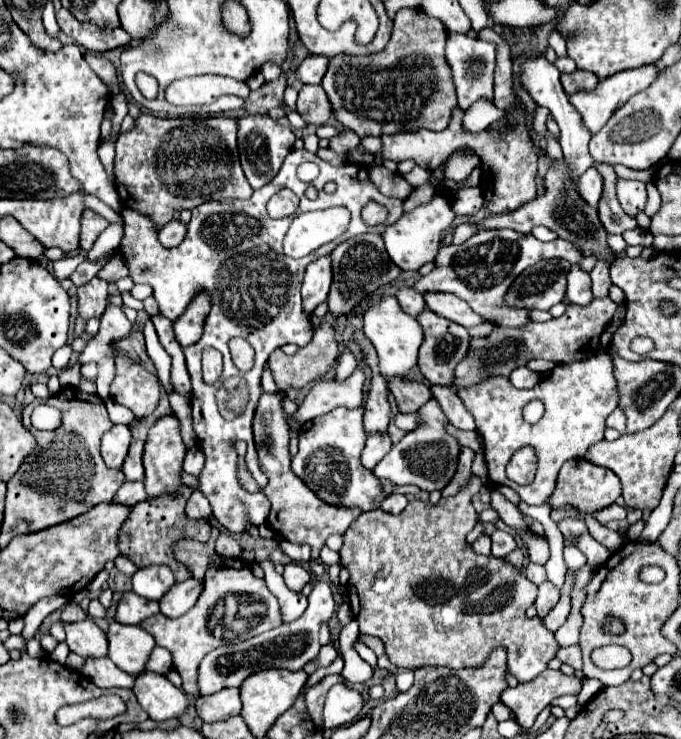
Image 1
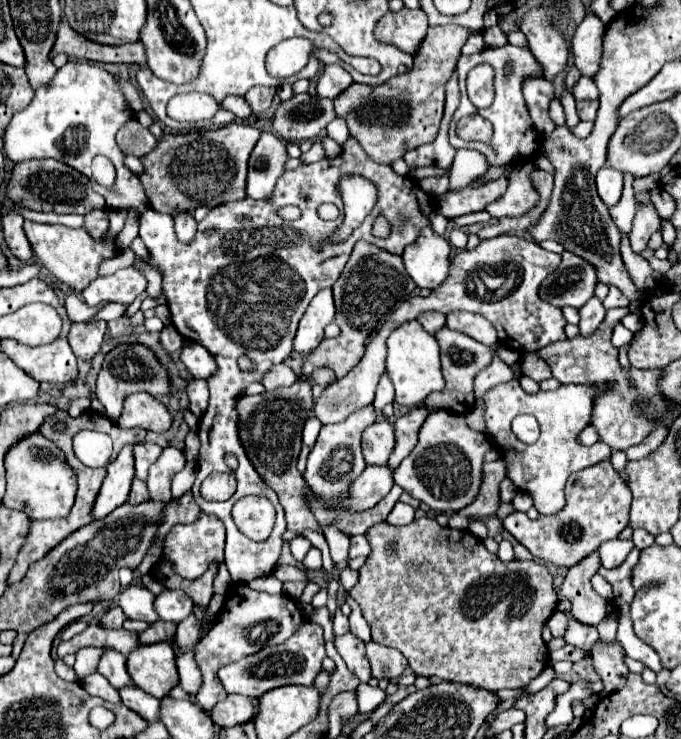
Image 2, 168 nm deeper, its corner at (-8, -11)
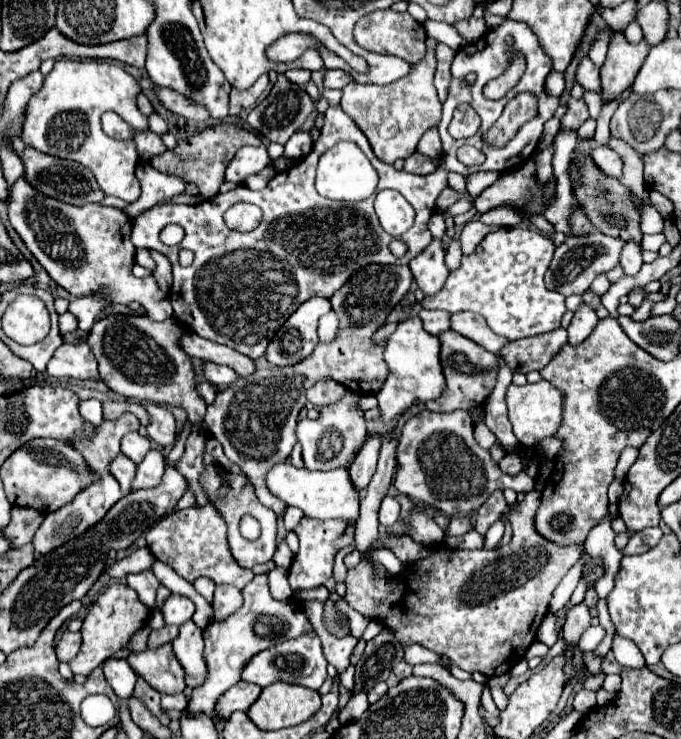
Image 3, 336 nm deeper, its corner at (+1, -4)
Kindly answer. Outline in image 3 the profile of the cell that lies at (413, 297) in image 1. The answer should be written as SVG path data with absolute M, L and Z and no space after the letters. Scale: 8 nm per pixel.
M422 309L418 315L424 323L424 329L432 335L440 335L440 333L450 329L450 313L446 313L446 311L426 311L426 309Z

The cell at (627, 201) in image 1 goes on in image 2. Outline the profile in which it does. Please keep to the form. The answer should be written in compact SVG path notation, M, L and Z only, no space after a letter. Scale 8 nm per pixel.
M651 202L637 204L637 212L635 212L635 220L633 220L633 230L629 234L631 248L633 248L635 254L639 254L641 250L647 248L647 240L661 226L659 222L661 222L659 214L657 214L657 210L655 210L655 206Z

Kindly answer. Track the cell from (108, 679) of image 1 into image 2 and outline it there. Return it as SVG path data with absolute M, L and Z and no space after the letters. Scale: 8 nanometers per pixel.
M123 686L123 688L119 688L119 696L121 696L121 702L127 708L131 708L137 714L141 714L147 722L159 720L159 700L149 696L141 688L137 688L137 686Z

